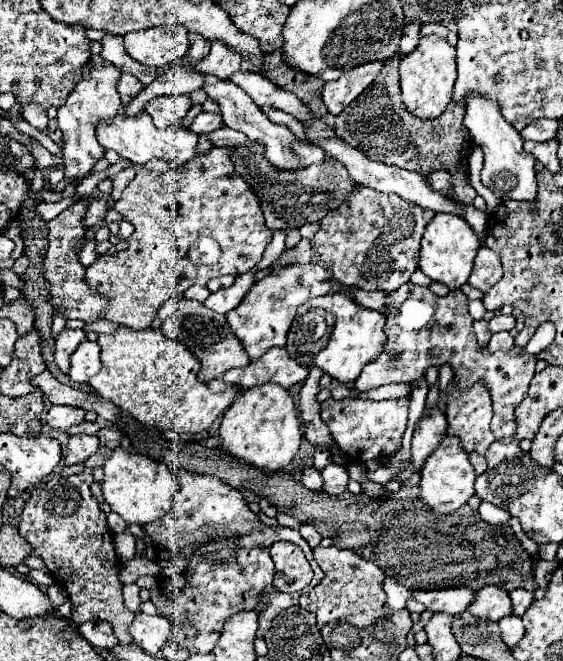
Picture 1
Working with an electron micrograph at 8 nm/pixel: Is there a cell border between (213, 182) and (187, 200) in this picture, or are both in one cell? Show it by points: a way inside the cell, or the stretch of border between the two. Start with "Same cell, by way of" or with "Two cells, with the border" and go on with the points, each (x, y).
Same cell, by way of (197, 188)

